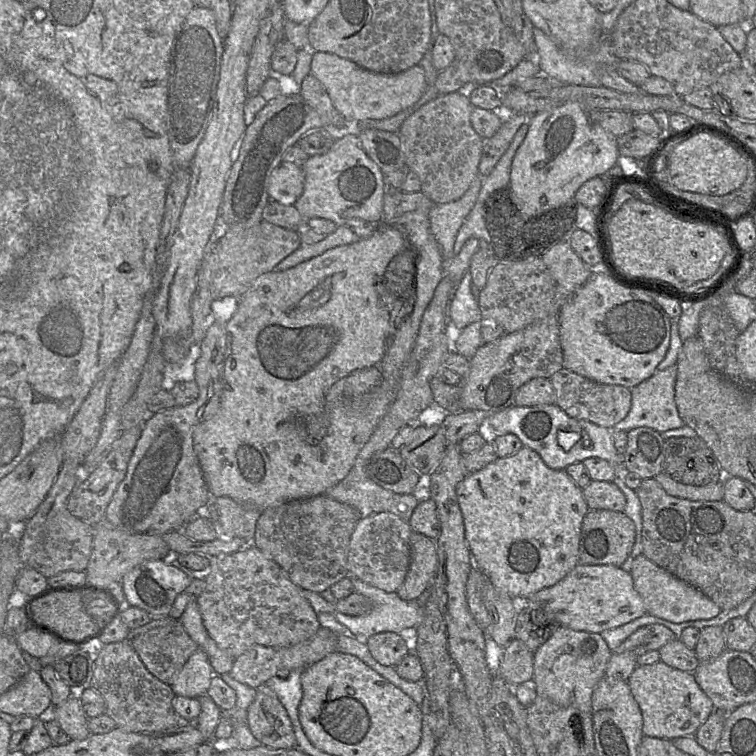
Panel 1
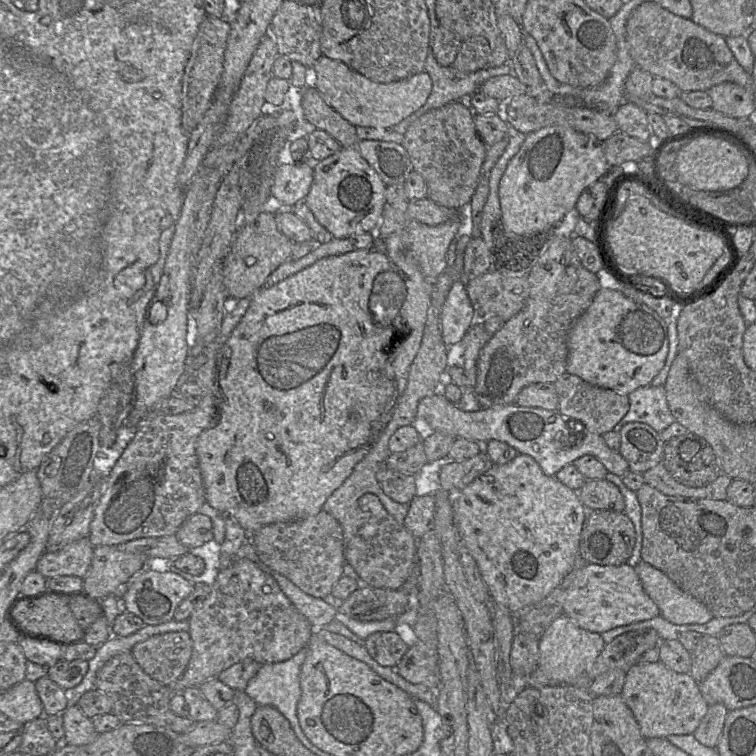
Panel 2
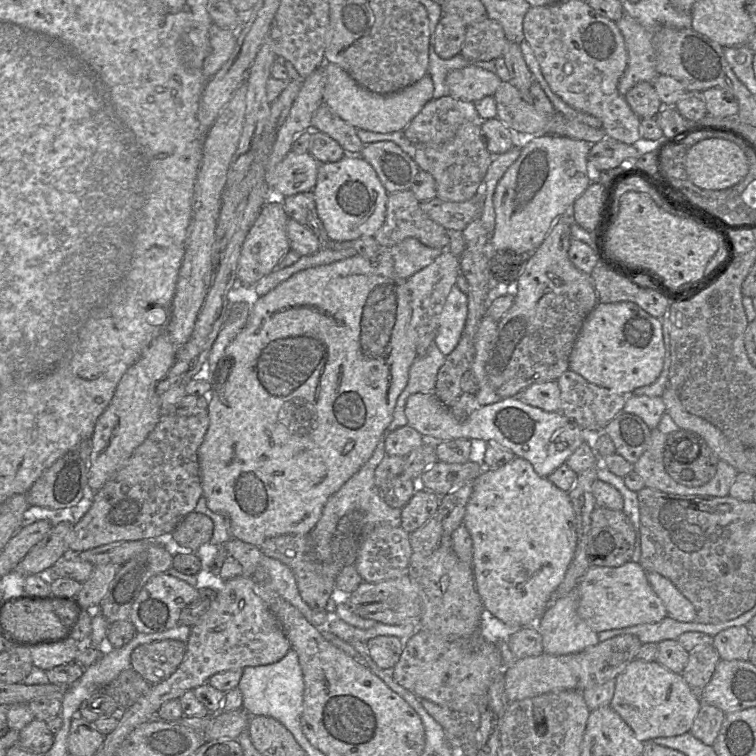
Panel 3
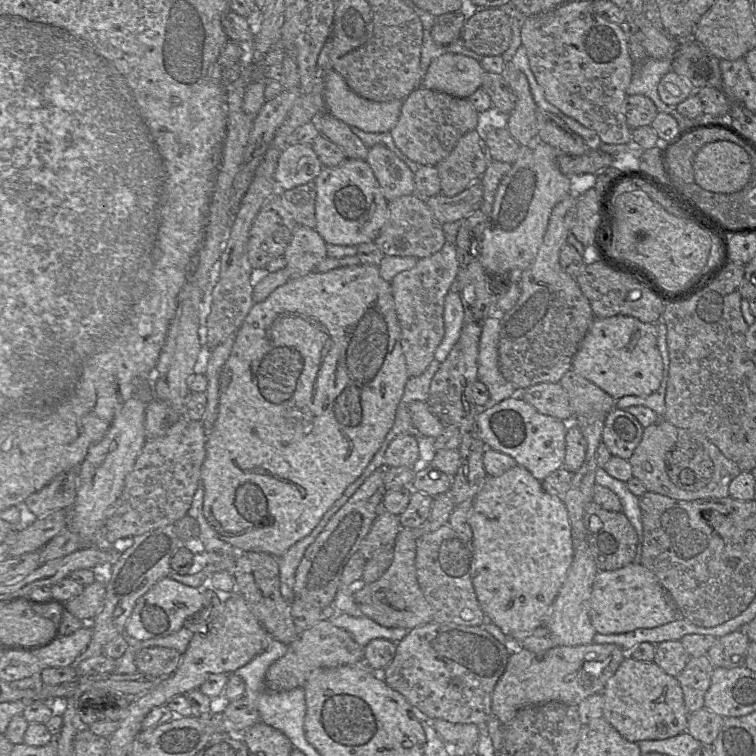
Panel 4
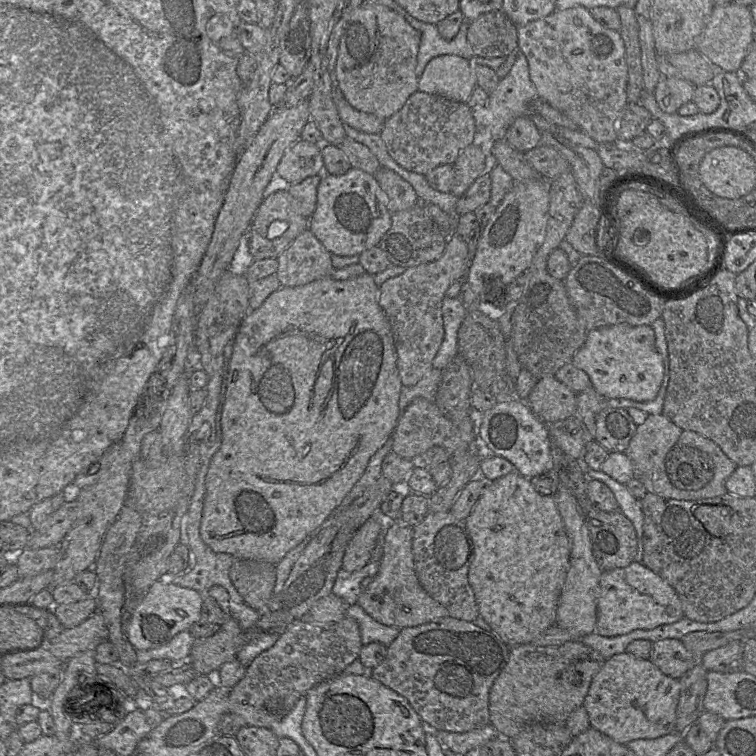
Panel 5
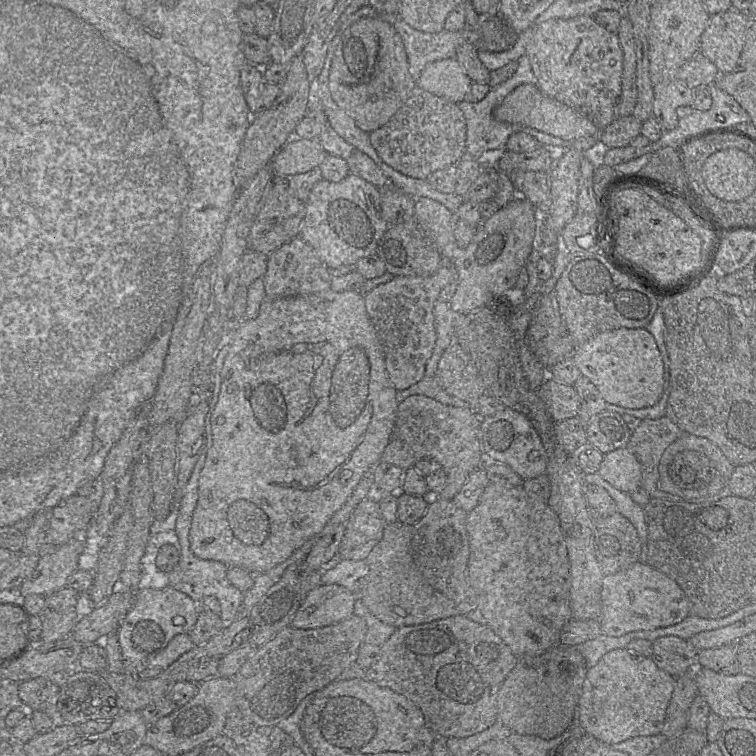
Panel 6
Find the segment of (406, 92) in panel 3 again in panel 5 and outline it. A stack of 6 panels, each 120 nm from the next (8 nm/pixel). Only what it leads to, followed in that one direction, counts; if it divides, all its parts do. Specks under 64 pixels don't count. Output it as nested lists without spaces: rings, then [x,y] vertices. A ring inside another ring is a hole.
[[[336,84],[332,88],[332,99],[343,123],[364,133],[380,134],[384,127],[385,119],[353,108]]]

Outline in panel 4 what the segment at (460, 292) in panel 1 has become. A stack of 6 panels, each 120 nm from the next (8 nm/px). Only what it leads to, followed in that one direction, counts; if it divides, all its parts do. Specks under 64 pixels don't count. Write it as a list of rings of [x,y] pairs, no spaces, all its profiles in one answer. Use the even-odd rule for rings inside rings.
[[[449,291],[444,301],[444,336],[438,345],[434,359],[442,363],[454,344],[457,342],[464,318],[464,310],[460,295],[457,292]]]

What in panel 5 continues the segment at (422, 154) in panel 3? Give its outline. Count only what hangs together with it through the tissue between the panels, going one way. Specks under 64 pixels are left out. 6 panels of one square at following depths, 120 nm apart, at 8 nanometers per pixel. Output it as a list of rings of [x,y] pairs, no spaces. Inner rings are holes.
[[[472,143],[464,148],[453,163],[453,183],[450,192],[460,197],[484,173],[485,162],[485,147]]]

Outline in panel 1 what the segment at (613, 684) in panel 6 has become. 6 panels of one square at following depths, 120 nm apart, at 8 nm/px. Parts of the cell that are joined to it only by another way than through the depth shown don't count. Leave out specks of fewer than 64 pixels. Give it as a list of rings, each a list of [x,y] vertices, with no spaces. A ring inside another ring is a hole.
[[[661,660],[638,665],[627,682],[642,713],[644,736],[668,740],[695,736],[699,727],[715,711],[712,700],[700,688],[693,672],[670,667]]]

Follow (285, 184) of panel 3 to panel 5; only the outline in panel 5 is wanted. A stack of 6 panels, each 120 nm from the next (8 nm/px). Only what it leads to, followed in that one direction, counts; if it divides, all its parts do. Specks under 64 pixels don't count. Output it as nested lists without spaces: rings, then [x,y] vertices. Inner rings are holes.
[[[298,139],[286,149],[276,172],[291,185],[308,177],[323,174],[321,144]]]

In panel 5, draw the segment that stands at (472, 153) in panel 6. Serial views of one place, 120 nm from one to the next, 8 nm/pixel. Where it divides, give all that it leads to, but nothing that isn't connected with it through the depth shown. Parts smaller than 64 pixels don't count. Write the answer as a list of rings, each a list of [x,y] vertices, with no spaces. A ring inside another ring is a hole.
[[[519,51],[511,70],[500,79],[496,89],[488,95],[486,104],[471,108],[476,126],[473,143],[485,148],[491,147],[494,142],[505,139],[507,129],[516,118],[528,117],[531,119],[534,113],[542,117],[532,110],[532,101],[537,99],[541,98],[530,79],[527,58],[522,51]]]

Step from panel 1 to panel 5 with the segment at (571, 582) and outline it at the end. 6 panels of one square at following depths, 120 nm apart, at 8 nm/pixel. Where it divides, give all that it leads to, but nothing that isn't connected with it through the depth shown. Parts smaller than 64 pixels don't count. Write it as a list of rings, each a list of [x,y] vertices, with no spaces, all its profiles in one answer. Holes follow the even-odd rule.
[[[633,561],[625,568],[602,573],[598,587],[597,634],[614,637],[634,630],[652,630],[683,617],[682,603],[674,588],[642,563]]]

